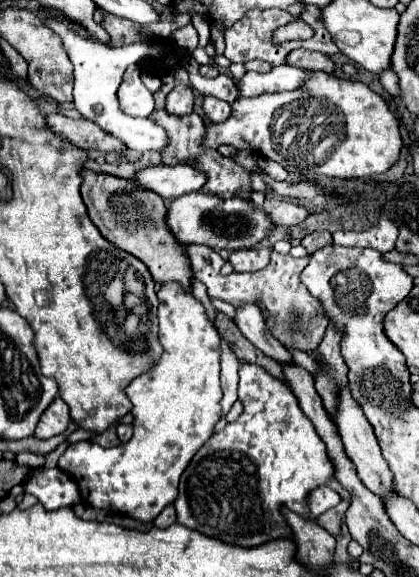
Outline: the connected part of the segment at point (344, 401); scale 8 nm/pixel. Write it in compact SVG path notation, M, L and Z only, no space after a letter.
M345 385L343 389L339 389L339 401L337 401L337 407L335 407L335 415L333 415L333 421L339 429L339 437L343 441L343 447L345 447L345 453L349 455L349 459L353 461L353 465L357 467L357 475L359 479L363 481L363 485L367 489L371 489L375 495L385 495L389 489L393 489L393 477L391 477L391 471L385 463L385 459L381 457L381 449L379 449L379 443L377 443L377 437L373 433L373 427L369 425L365 413L361 413L361 407L357 405L357 401L353 401L353 395L349 393L349 385Z

